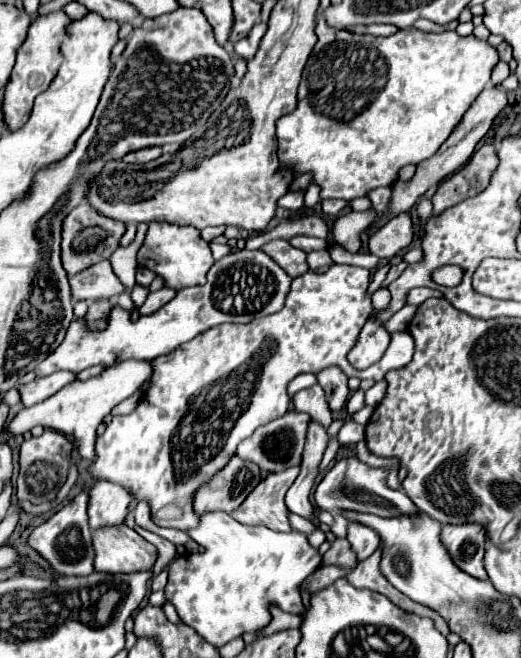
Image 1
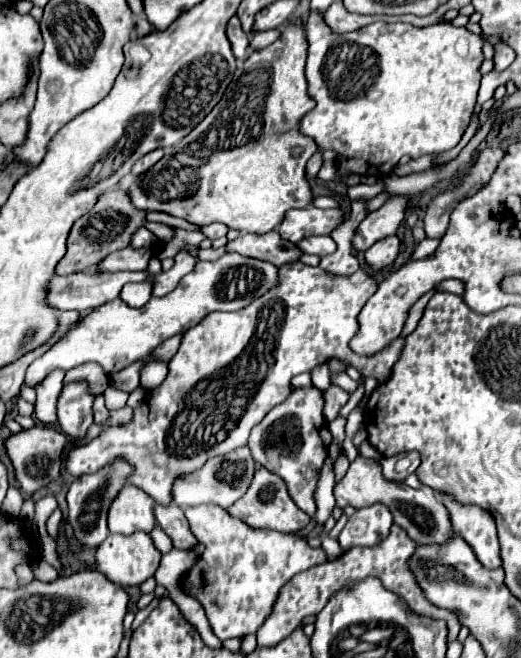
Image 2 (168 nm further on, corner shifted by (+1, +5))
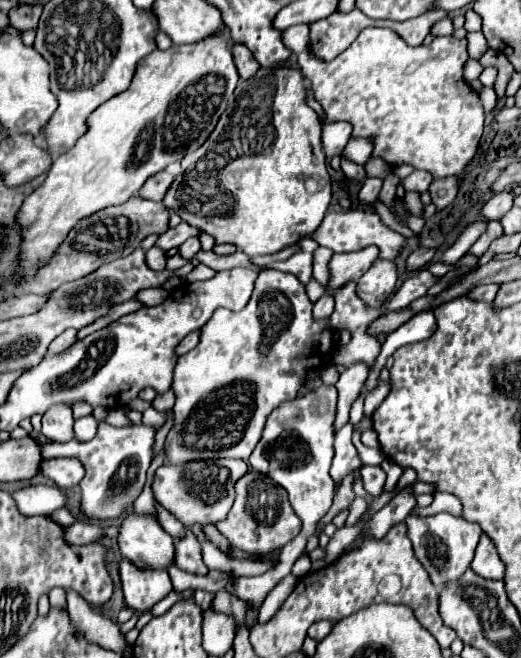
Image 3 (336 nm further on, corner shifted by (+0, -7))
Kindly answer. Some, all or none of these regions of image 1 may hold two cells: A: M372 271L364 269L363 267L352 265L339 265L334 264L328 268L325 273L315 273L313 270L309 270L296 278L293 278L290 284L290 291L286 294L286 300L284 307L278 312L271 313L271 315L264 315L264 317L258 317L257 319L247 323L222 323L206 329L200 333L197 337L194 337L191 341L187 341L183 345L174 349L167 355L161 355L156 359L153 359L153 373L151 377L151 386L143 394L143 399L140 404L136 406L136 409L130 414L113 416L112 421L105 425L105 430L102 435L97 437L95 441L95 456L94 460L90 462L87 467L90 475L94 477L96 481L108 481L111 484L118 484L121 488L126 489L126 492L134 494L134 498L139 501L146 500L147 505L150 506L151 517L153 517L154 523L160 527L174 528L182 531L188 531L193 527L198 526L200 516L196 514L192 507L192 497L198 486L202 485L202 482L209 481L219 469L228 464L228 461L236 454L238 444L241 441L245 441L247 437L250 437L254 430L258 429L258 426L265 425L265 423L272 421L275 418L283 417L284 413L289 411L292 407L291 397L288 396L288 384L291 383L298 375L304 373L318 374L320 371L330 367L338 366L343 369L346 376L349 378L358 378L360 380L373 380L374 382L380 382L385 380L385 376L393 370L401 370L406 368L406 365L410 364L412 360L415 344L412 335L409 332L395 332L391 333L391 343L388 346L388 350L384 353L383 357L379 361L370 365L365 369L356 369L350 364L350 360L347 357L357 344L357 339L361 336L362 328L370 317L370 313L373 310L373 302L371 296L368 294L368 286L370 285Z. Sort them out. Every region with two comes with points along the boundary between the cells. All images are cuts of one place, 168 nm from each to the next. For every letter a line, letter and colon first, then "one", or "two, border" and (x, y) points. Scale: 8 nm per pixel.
A: one

